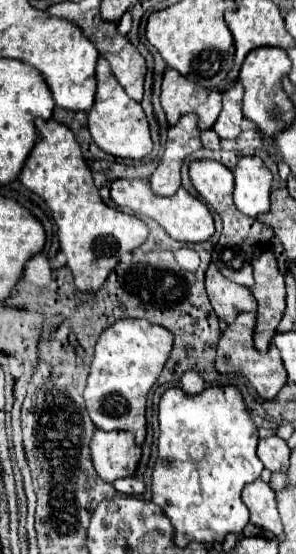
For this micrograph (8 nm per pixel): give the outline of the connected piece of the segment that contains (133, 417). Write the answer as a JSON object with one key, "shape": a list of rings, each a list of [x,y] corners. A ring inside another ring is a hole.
{"shape":[[[117,320],[97,340],[93,360],[89,364],[89,378],[83,392],[89,418],[99,430],[125,430],[135,434],[135,442],[141,446],[145,436],[145,402],[147,392],[155,384],[163,370],[163,364],[171,352],[173,334],[147,320]]]}

